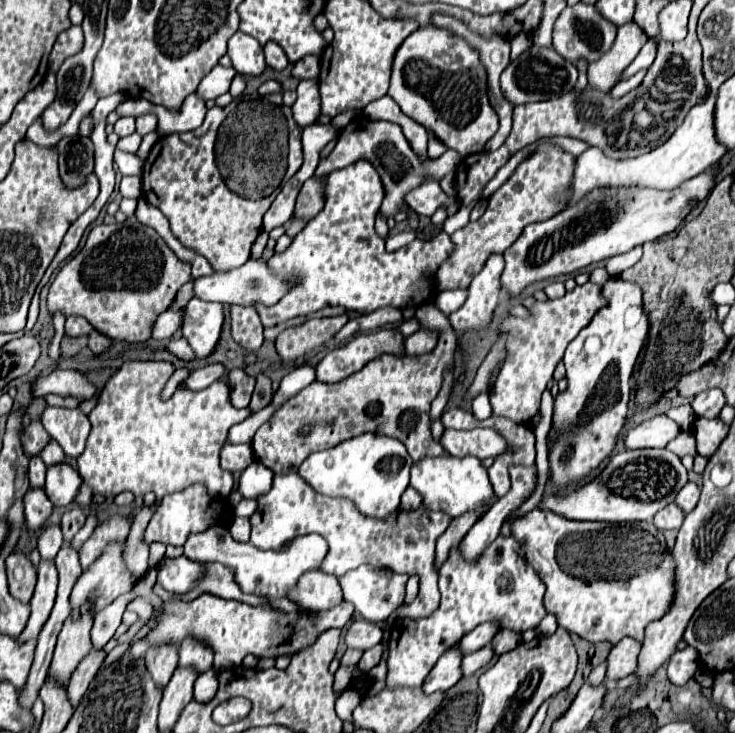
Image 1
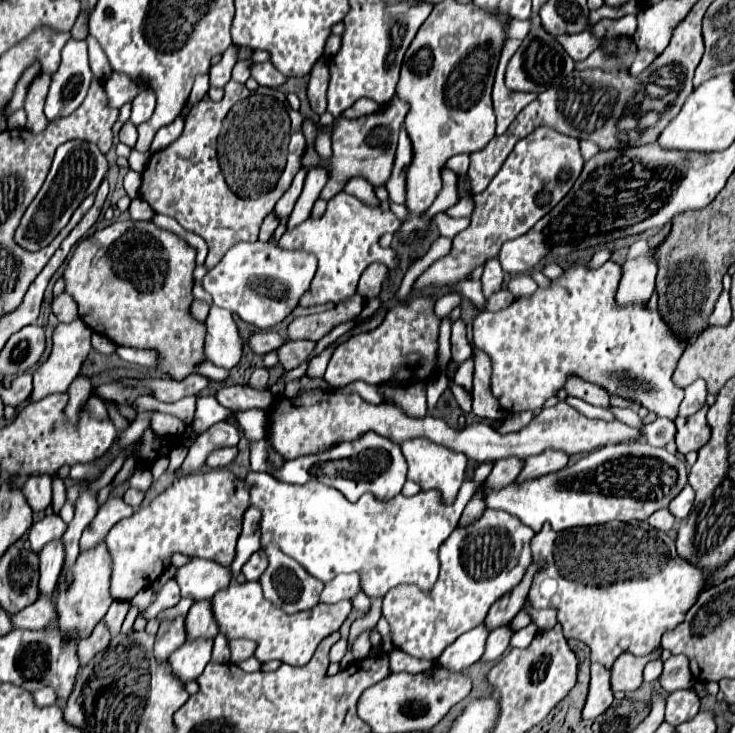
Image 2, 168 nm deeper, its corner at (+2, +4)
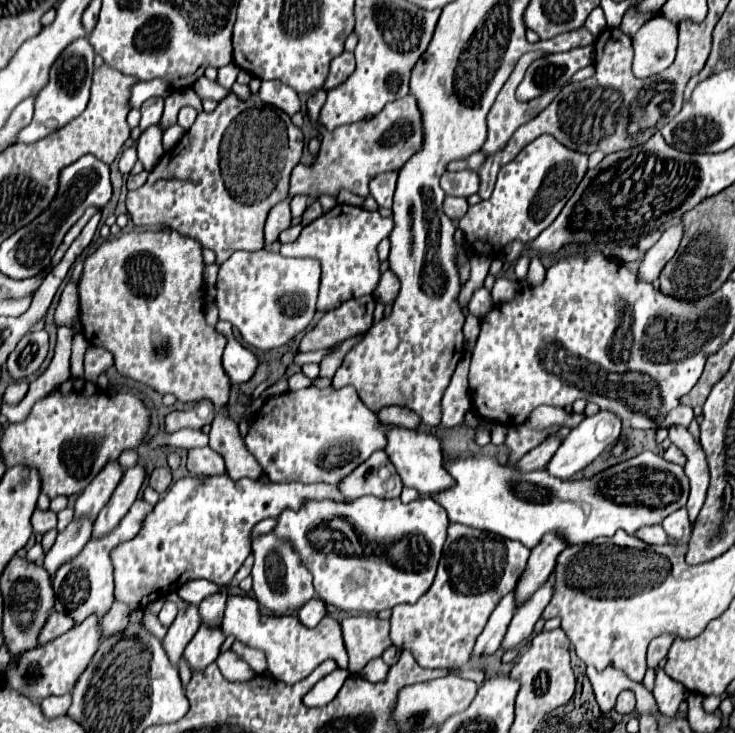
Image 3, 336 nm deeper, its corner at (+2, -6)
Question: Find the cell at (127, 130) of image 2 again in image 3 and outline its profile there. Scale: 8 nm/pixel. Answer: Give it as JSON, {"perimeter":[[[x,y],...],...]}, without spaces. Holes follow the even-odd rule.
{"perimeter":[[[132,146],[132,148],[126,148],[126,150],[120,154],[120,164],[118,164],[120,174],[130,174],[134,162],[136,162],[136,148]]]}

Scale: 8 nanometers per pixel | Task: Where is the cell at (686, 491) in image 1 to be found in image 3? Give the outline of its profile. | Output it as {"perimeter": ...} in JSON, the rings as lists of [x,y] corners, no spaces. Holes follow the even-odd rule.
{"perimeter":[[[680,508],[676,512],[672,512],[672,516],[668,516],[664,522],[664,532],[674,538],[674,540],[686,540],[690,536],[690,520],[688,520],[688,512],[686,508]]]}

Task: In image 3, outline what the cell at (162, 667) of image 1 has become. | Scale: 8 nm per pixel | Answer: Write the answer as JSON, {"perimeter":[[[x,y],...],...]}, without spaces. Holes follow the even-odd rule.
{"perimeter":[[[188,606],[184,610],[178,612],[176,620],[172,622],[172,626],[168,628],[166,638],[162,640],[164,650],[168,654],[168,658],[178,664],[178,660],[182,658],[182,652],[186,648],[186,644],[192,640],[192,636],[198,632],[200,628],[200,614],[198,614],[198,606]]]}

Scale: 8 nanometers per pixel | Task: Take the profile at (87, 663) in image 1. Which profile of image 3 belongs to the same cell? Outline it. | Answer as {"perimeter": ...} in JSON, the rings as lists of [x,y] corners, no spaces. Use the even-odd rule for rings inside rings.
{"perimeter":[[[114,600],[112,608],[102,616],[102,632],[104,638],[112,636],[116,632],[122,632],[128,626],[128,618],[130,618],[132,608],[128,608],[128,604]]]}

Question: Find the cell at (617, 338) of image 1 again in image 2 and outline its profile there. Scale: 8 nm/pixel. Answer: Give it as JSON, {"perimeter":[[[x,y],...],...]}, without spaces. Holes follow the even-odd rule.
{"perimeter":[[[652,250],[648,254],[628,260],[622,264],[622,278],[616,292],[618,306],[632,306],[636,302],[646,302],[654,294],[654,278],[656,278],[656,262],[652,260]]]}

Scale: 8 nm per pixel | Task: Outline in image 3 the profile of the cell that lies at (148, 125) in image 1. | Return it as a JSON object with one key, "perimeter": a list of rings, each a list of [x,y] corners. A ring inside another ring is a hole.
{"perimeter":[[[150,98],[142,104],[140,112],[142,112],[142,120],[140,120],[140,130],[146,130],[148,126],[158,124],[160,116],[164,110],[164,100],[162,98]]]}

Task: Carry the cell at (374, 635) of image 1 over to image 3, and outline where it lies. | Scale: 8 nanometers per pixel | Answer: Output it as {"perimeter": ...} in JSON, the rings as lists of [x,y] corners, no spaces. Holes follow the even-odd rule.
{"perimeter":[[[374,658],[366,664],[366,668],[362,670],[362,676],[370,682],[380,682],[380,680],[386,680],[386,674],[388,674],[388,664],[382,660],[382,658]]]}

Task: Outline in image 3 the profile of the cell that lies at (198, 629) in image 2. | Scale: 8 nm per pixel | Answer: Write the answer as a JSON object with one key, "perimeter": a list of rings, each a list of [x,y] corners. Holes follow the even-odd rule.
{"perimeter":[[[228,590],[216,592],[212,596],[208,596],[206,600],[200,602],[200,616],[202,622],[210,624],[210,626],[220,626],[222,624],[222,616],[224,616],[224,608],[226,608],[226,600],[228,600]]]}

